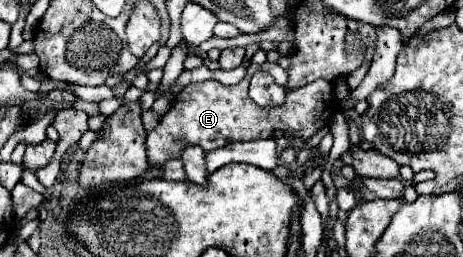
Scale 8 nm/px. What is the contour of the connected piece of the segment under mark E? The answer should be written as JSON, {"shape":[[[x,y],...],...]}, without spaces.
{"shape":[[[265,62],[263,65],[251,64],[247,68],[247,76],[235,84],[235,86],[223,86],[217,80],[197,82],[185,86],[179,96],[173,100],[171,110],[161,118],[159,126],[151,132],[147,132],[147,158],[149,162],[159,168],[163,162],[171,158],[179,158],[181,150],[189,144],[203,146],[205,152],[211,152],[219,146],[225,146],[227,142],[239,142],[239,140],[257,140],[257,138],[269,138],[277,130],[285,132],[297,132],[303,140],[313,136],[319,128],[327,124],[327,118],[335,112],[335,96],[333,86],[327,80],[315,80],[311,86],[303,86],[299,90],[287,92],[285,104],[273,106],[273,108],[261,108],[257,106],[249,94],[249,80],[251,74],[258,70],[267,71],[279,85],[286,85],[288,74],[277,63]]]}

